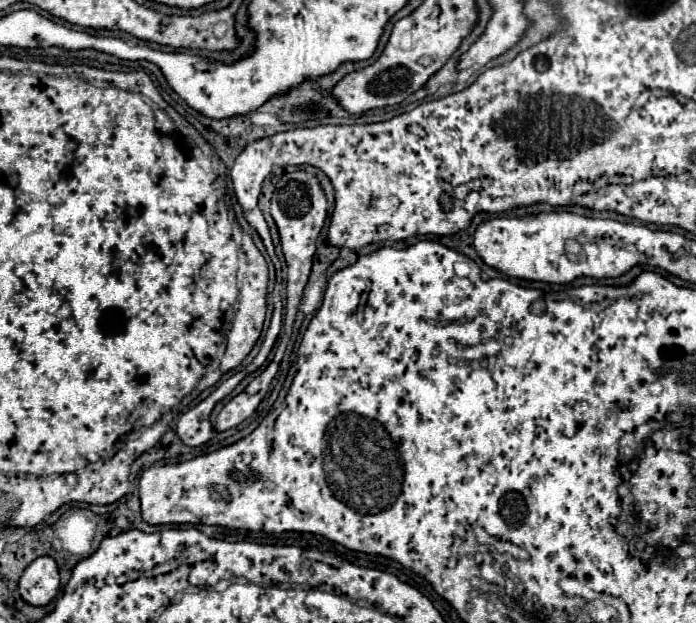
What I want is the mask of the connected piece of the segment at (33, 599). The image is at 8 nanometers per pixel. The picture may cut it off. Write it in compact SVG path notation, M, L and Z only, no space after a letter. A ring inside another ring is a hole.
M40 556L36 558L20 576L18 590L20 596L34 606L46 606L60 588L60 574L54 558Z

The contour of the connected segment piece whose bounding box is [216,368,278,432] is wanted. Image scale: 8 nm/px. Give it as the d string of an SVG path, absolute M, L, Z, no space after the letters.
M264 370L260 376L256 376L244 392L240 392L238 396L234 396L222 410L220 410L220 416L216 418L216 432L222 432L222 430L228 430L228 428L234 428L238 426L240 422L244 422L248 416L254 414L254 410L258 408L258 404L262 402L262 398L266 396L268 388L270 388L270 382L272 378L276 376L278 370Z

